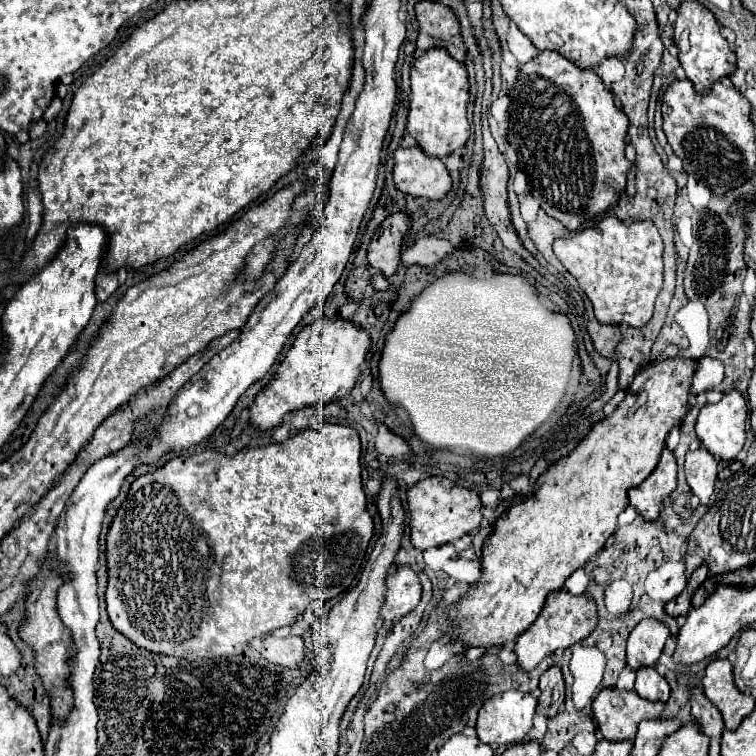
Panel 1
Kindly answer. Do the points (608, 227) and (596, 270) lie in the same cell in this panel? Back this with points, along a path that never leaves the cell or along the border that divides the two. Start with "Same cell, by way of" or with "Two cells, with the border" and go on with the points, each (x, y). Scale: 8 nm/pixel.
Same cell, by way of (597, 270)

